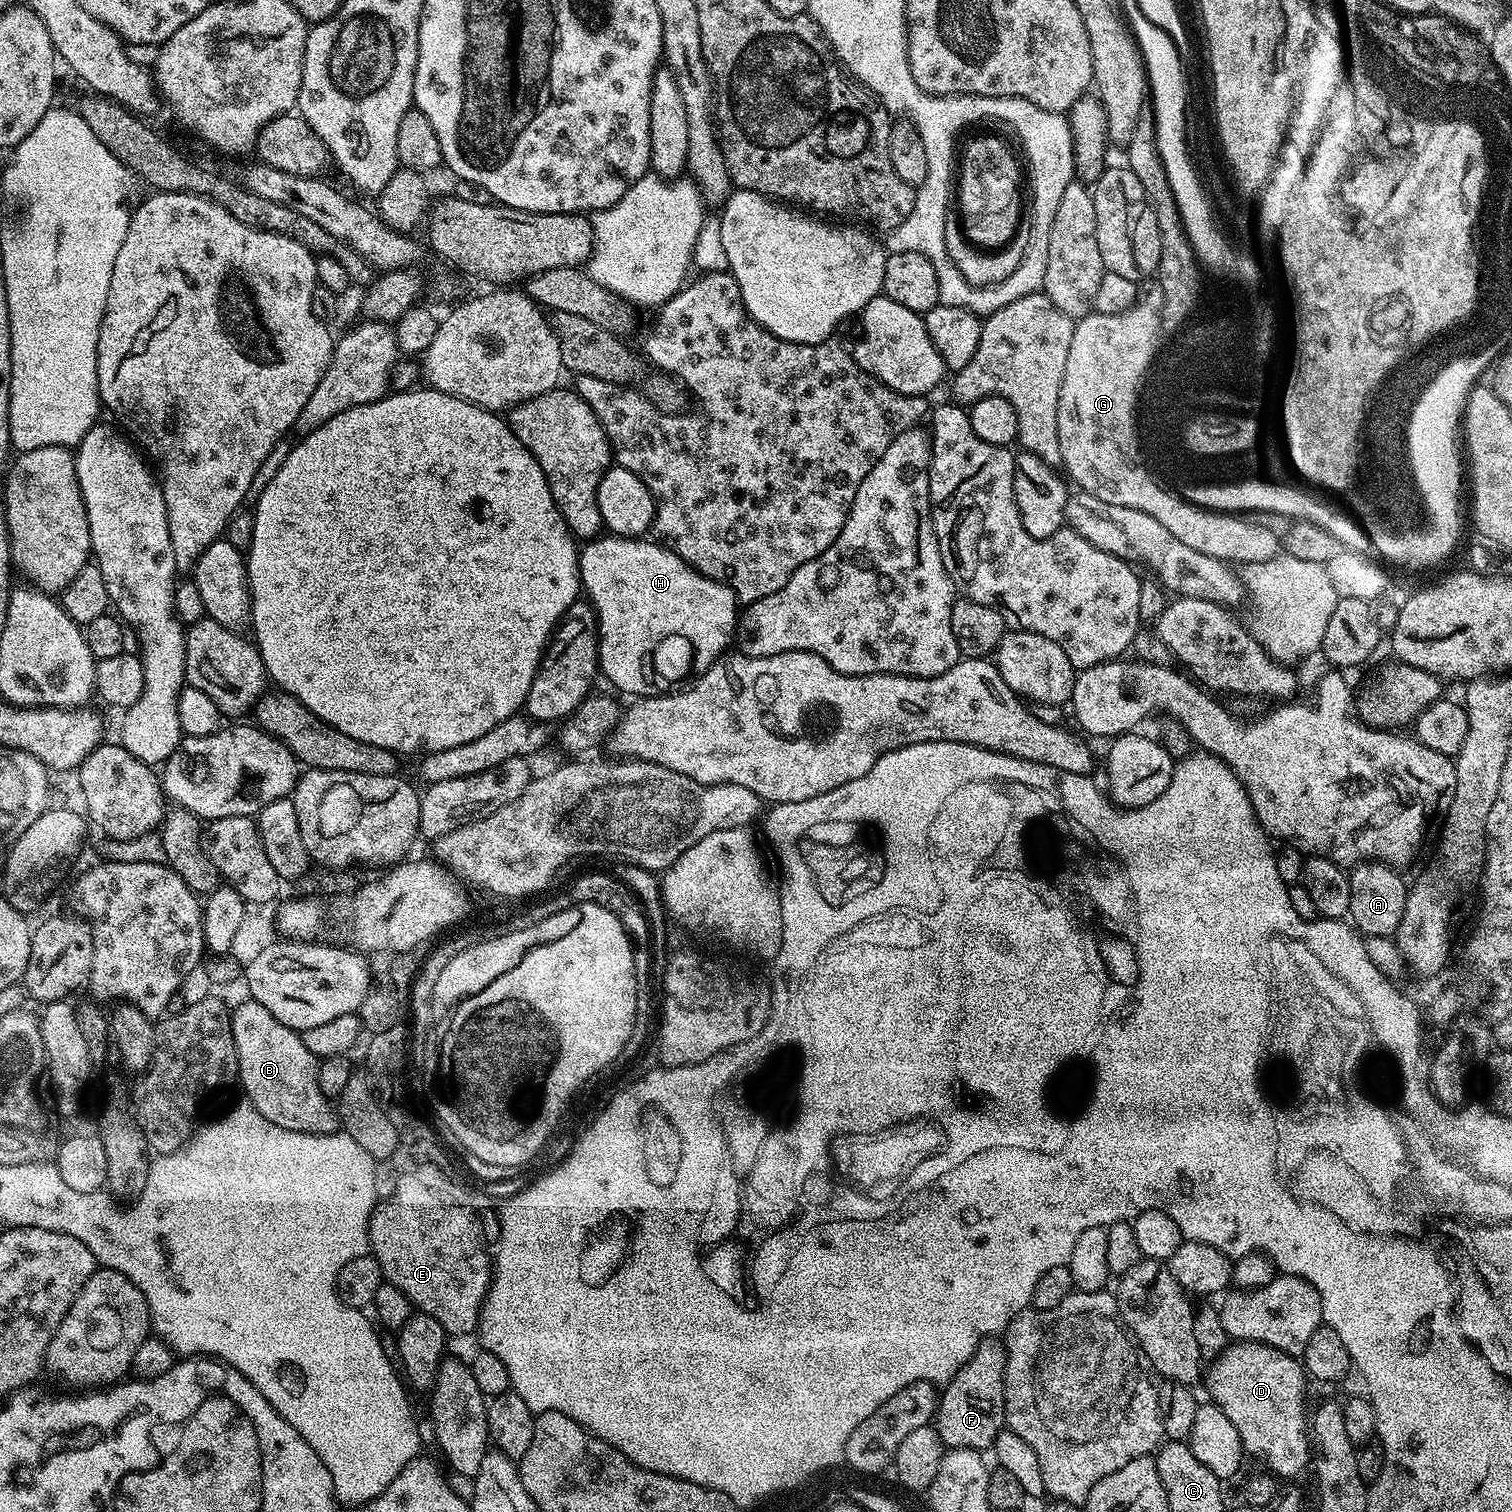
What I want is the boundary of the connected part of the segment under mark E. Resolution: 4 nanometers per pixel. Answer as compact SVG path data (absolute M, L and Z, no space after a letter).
M410 1170L402 1176L392 1197L385 1204L383 1201L368 1220L371 1255L380 1263L385 1281L402 1290L413 1309L437 1320L449 1337L475 1333L480 1322L480 1307L484 1304L493 1272L484 1272L484 1256L480 1256L480 1252L476 1252L476 1244L472 1244L472 1224L468 1224L468 1216L464 1216L456 1204L448 1204L448 1200L440 1196L440 1188L436 1188L436 1180L432 1180L432 1176L413 1176Z

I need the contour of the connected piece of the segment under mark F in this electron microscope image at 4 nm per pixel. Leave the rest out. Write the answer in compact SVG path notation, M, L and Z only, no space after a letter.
M993 1334L980 1341L974 1354L951 1378L951 1383L964 1384L968 1392L960 1392L953 1398L950 1393L939 1393L938 1407L934 1412L934 1427L939 1432L942 1442L948 1448L974 1448L977 1450L991 1449L996 1442L996 1435L1005 1427L1004 1423L1004 1367L1008 1365L1008 1349L999 1335Z

